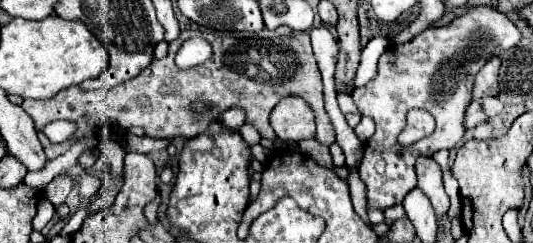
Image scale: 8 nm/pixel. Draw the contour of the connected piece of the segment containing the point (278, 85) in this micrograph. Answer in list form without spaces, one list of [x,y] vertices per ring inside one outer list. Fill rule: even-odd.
[[[183,31],[179,39],[169,43],[169,53],[165,59],[151,61],[149,67],[145,67],[137,77],[117,87],[105,89],[101,93],[99,89],[83,91],[81,87],[69,87],[47,101],[25,99],[21,107],[33,119],[37,137],[43,145],[47,159],[55,159],[69,149],[67,143],[51,143],[43,133],[45,125],[57,119],[77,123],[79,137],[82,135],[98,137],[102,133],[103,125],[109,125],[109,127],[115,125],[123,131],[127,131],[129,127],[141,125],[145,135],[155,139],[175,137],[175,135],[193,137],[193,135],[199,135],[203,129],[207,129],[213,117],[217,117],[219,113],[231,107],[245,109],[247,121],[251,121],[259,129],[261,137],[271,139],[275,151],[285,151],[287,143],[277,139],[277,135],[269,127],[269,115],[273,107],[287,95],[303,97],[315,111],[317,141],[325,147],[335,143],[335,129],[323,105],[321,73],[313,57],[307,31],[293,31],[291,35],[271,37],[271,39],[237,37],[233,33],[205,33],[203,37],[207,37],[207,41],[213,45],[213,57],[195,69],[177,69],[173,59],[177,49],[181,47],[181,39],[185,37],[187,37],[187,31]],[[193,101],[213,103],[213,109],[201,117],[193,117],[193,111],[189,105]]]

